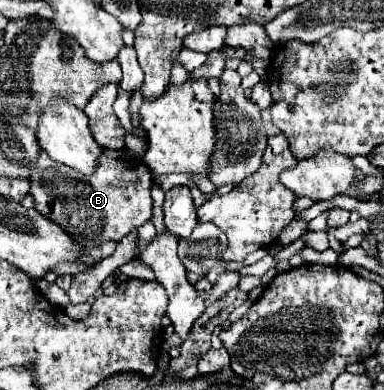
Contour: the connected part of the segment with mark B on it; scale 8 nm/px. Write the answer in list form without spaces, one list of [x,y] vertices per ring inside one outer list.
[[[39,153],[39,161],[35,163],[35,173],[31,173],[31,195],[35,199],[35,209],[43,213],[43,217],[55,221],[57,225],[63,225],[67,233],[71,233],[71,239],[81,249],[93,249],[95,245],[103,245],[107,241],[121,241],[131,229],[141,227],[151,219],[153,213],[153,199],[151,199],[151,187],[153,187],[153,175],[143,163],[133,161],[121,161],[111,159],[105,153],[99,155],[97,167],[93,175],[83,175],[67,165],[59,165],[47,157],[47,153]]]

